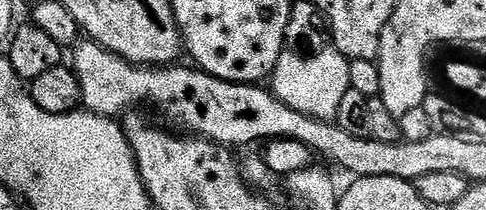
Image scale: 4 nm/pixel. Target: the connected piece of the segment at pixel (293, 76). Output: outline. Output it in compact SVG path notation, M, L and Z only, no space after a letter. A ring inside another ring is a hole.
M328 46L315 54L303 54L298 51L285 50L278 58L271 77L271 90L275 97L294 111L310 118L334 121L342 97L351 90L349 84L350 59L339 50Z

